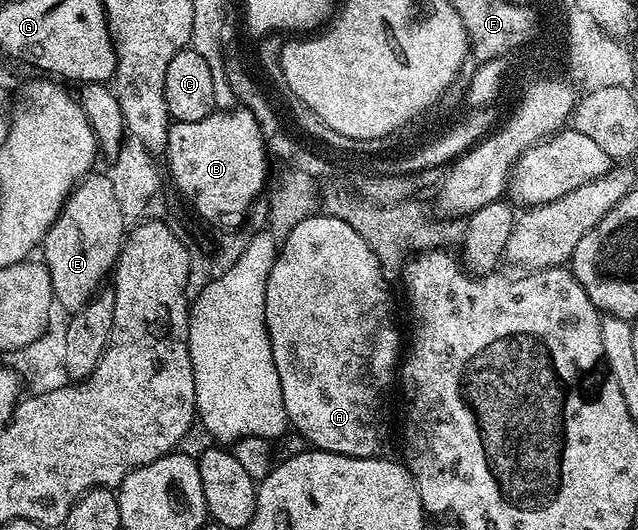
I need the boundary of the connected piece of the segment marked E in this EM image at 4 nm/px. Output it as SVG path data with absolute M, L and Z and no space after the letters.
M88 174L76 184L70 200L63 203L59 217L47 231L42 242L42 263L47 265L49 278L55 295L54 303L74 314L90 302L95 293L104 287L103 279L119 260L119 251L123 249L125 239L125 217L117 194L113 194L113 182L110 175L95 176Z

